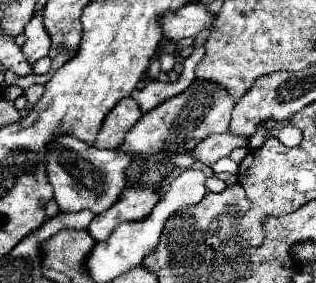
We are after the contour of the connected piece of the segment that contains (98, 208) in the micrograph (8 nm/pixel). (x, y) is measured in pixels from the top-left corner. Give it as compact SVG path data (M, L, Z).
M59 136L47 152L47 176L55 188L55 202L61 212L89 208L93 214L101 214L111 208L127 184L125 170L129 168L129 162L131 158L117 150L89 148L75 136Z

